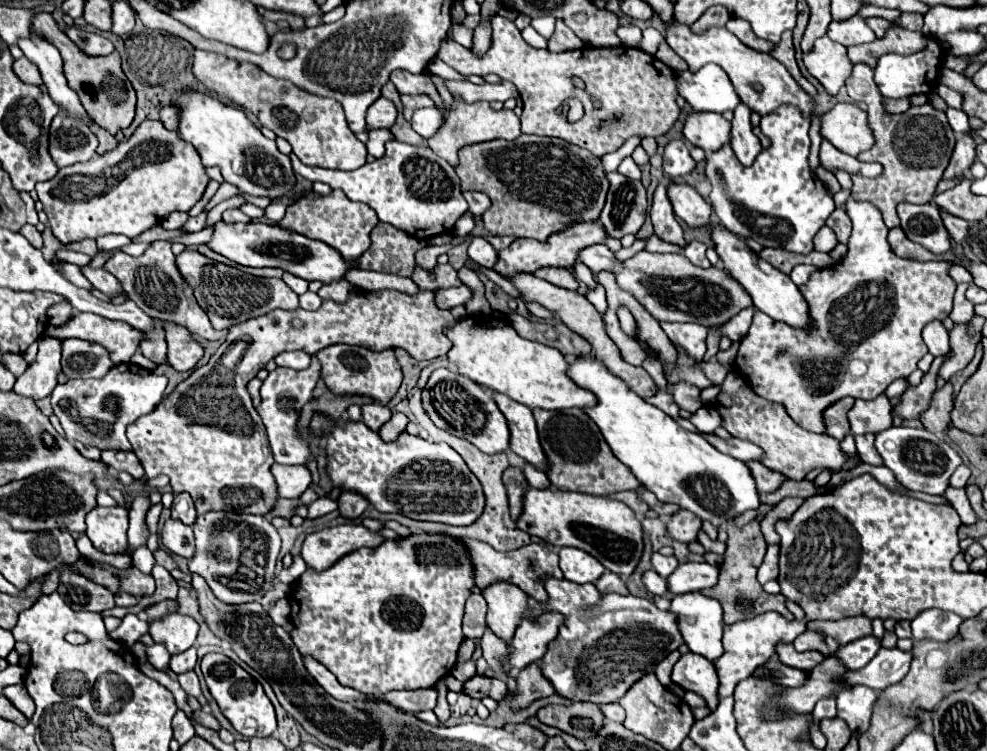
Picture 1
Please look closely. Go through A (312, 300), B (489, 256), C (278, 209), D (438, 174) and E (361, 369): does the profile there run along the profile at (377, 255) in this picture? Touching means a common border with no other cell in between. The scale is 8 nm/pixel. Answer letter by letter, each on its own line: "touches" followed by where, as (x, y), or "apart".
A: apart
B: apart
C: apart
D: touches (403, 230)
E: apart

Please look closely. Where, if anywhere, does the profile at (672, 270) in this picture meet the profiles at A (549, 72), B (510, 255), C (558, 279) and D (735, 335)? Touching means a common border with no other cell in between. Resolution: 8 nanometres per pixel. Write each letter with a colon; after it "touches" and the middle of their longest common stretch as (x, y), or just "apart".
A: apart
B: touches (587, 247)
C: apart
D: touches (735, 315)

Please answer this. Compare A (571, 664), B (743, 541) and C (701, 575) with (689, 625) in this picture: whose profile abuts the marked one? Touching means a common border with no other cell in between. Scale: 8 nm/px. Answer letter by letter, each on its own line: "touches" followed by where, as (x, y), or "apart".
A: touches (678, 625)
B: touches (718, 602)
C: touches (686, 593)

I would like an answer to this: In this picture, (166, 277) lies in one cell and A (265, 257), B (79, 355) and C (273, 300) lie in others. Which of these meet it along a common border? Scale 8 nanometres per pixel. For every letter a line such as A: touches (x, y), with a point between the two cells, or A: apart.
A: apart
B: apart
C: touches (195, 297)

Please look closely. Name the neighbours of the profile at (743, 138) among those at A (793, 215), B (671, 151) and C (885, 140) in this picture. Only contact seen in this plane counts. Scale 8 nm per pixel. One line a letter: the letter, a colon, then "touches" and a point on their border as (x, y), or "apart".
A: touches (739, 160)
B: apart
C: apart

